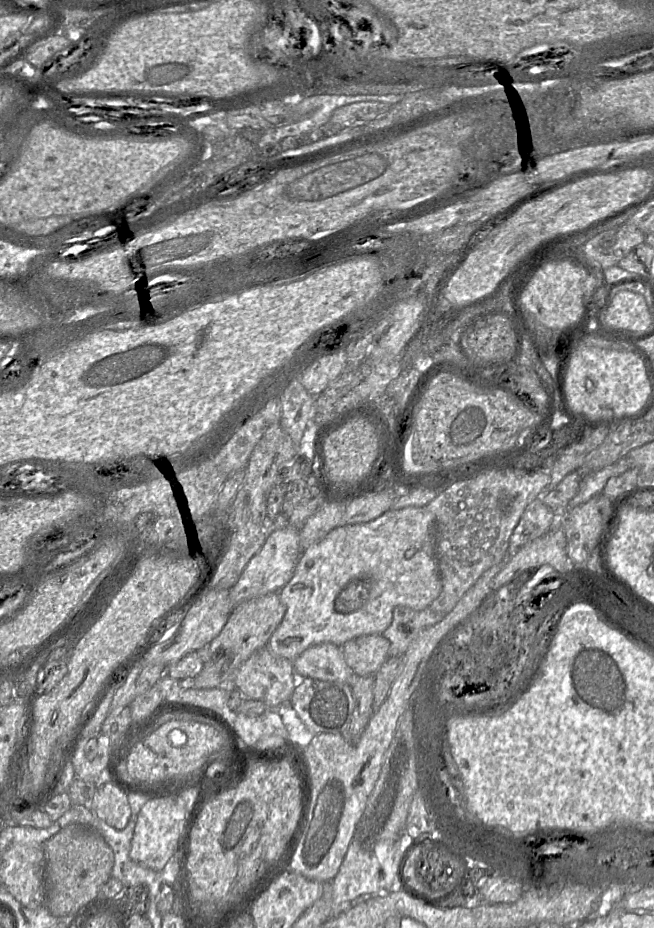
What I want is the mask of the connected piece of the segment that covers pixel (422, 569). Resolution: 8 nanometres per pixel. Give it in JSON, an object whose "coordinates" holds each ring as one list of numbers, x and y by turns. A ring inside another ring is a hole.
{"coordinates":[[406,507,398,510,389,510,367,523,340,526,331,530,322,540,305,549,299,556,292,578,279,591,281,601,285,607,285,614,281,623,271,635,267,648,276,656,293,662,307,648,316,644,331,643,340,647,345,642,359,636,382,635,392,622,395,607,404,606,415,610,426,609,439,597,441,590,442,583,436,555,435,520,426,507]]}

